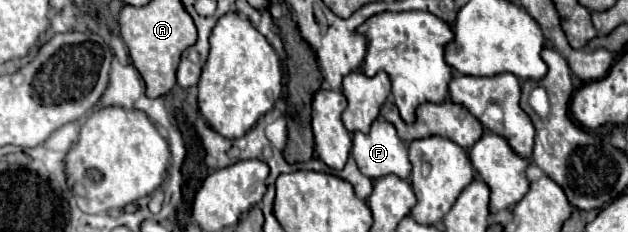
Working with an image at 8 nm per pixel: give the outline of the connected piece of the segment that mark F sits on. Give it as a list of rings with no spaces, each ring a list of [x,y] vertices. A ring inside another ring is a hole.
[[[376,119],[368,133],[354,133],[352,155],[362,175],[372,181],[390,173],[408,179],[412,171],[406,143],[400,141],[394,125],[384,119]]]

